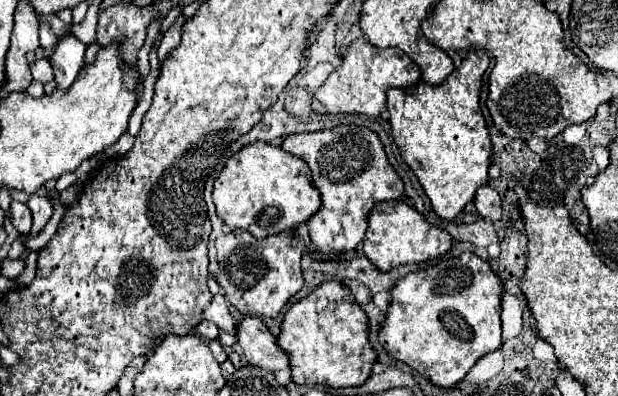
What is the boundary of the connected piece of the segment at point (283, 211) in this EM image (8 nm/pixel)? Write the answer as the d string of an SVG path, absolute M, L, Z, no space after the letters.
M263 141L243 147L227 161L215 179L213 201L223 223L231 229L245 229L257 239L295 229L321 207L321 195L311 181L305 161Z

